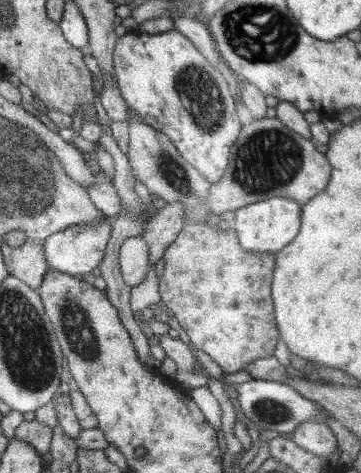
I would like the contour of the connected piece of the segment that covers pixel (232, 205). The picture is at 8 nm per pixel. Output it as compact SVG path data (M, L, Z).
M276 117L254 120L251 124L241 126L241 132L231 146L230 157L223 176L210 186L206 205L216 217L227 211L236 211L252 202L261 202L273 197L290 198L303 206L317 193L325 190L331 174L331 165L327 157L319 152L311 139L299 136L284 126Z

